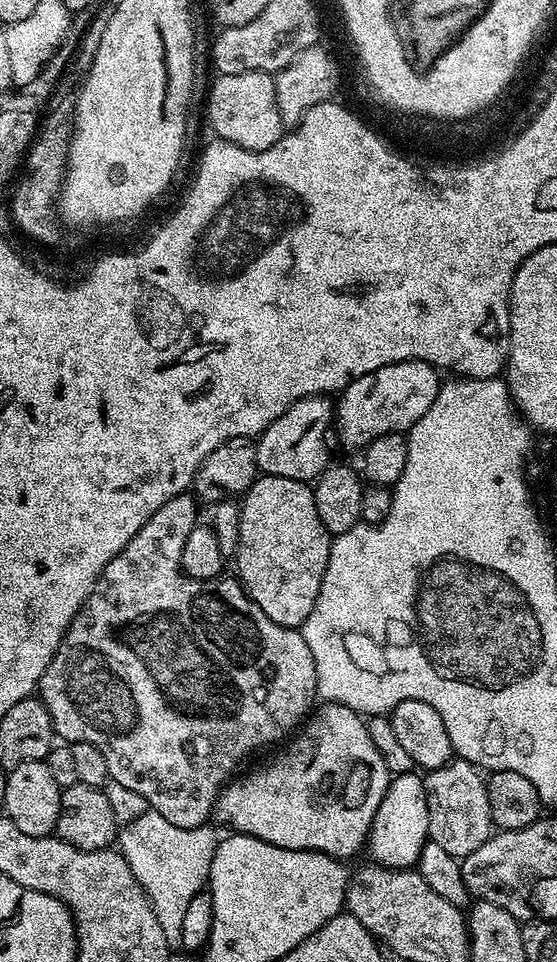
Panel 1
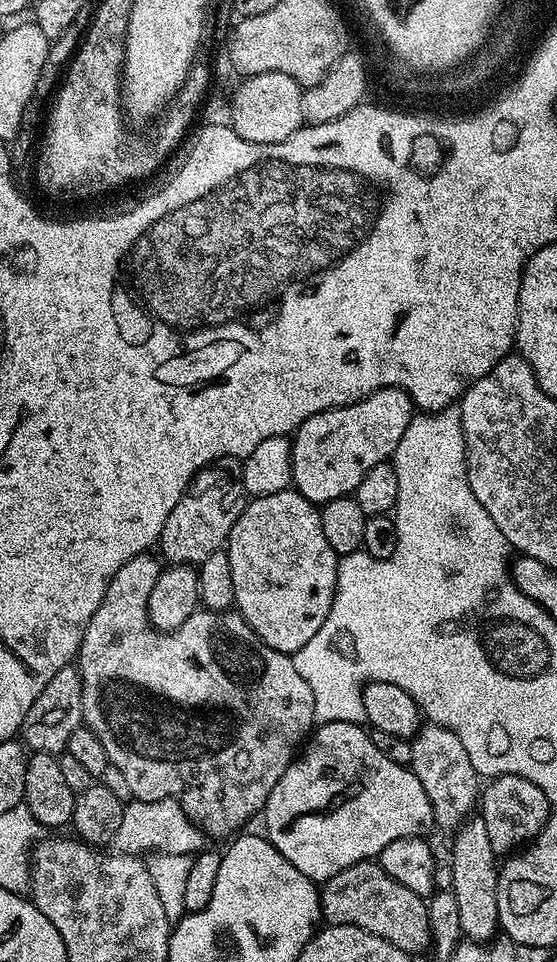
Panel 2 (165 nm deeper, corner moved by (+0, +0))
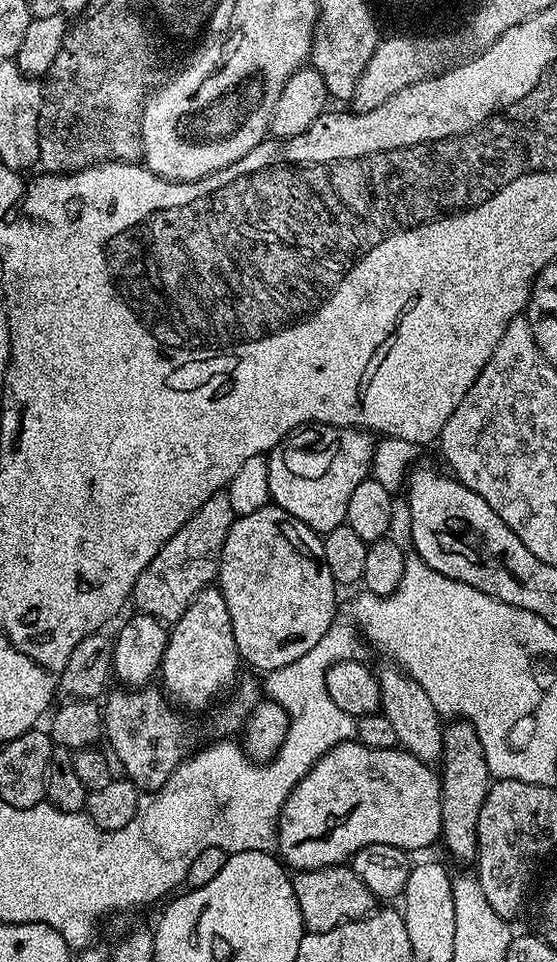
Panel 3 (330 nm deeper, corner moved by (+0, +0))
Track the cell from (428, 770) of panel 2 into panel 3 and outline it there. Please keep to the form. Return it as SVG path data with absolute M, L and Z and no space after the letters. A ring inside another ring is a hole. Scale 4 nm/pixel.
M388 666L392 668L379 669L378 679L380 682L380 706L382 715L390 718L396 731L396 739L399 747L405 752L414 754L419 760L425 762L436 762L443 757L442 734L444 733L444 724L440 711L426 698L426 690L418 686L399 667Z

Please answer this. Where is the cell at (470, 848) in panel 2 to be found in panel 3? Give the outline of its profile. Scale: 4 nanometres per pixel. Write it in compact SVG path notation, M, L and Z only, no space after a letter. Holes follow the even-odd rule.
M452 718L444 724L442 734L442 765L440 777L440 840L444 848L460 864L471 865L478 850L478 814L486 802L494 778L486 766L486 754L478 738L478 730L469 720Z

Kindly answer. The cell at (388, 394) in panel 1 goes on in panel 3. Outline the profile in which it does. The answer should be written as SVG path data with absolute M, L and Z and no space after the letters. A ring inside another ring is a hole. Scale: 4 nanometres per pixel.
M309 424L296 429L267 453L271 503L318 534L334 530L345 523L346 505L358 482L369 479L373 447L373 433L362 428Z

